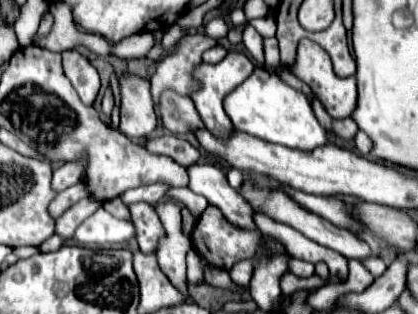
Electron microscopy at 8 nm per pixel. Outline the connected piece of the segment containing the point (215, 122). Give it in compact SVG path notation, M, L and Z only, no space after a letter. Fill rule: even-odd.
M228 52L228 56L226 56L222 62L218 62L218 64L200 64L200 68L196 70L196 76L198 76L198 80L202 82L202 86L200 86L198 94L192 94L192 100L194 100L194 104L196 104L196 110L198 110L200 118L202 118L204 124L206 124L206 130L210 130L216 138L222 138L222 140L224 140L224 138L232 136L232 132L236 130L234 124L230 122L228 114L224 112L222 102L224 102L224 98L226 98L236 86L240 86L244 80L248 80L248 78L252 76L254 68L256 68L256 66L252 64L252 60L250 60L248 56L244 56L244 54L240 54L240 52Z

